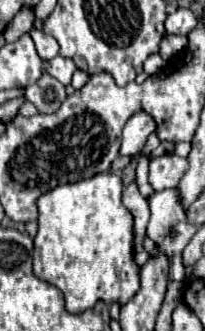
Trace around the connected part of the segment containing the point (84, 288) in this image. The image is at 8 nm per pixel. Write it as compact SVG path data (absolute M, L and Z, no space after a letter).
M99 173L89 181L59 185L37 201L39 233L33 273L63 291L65 309L73 315L95 307L97 299L107 305L125 305L139 291L133 215L125 209L121 193L123 183L115 173Z

